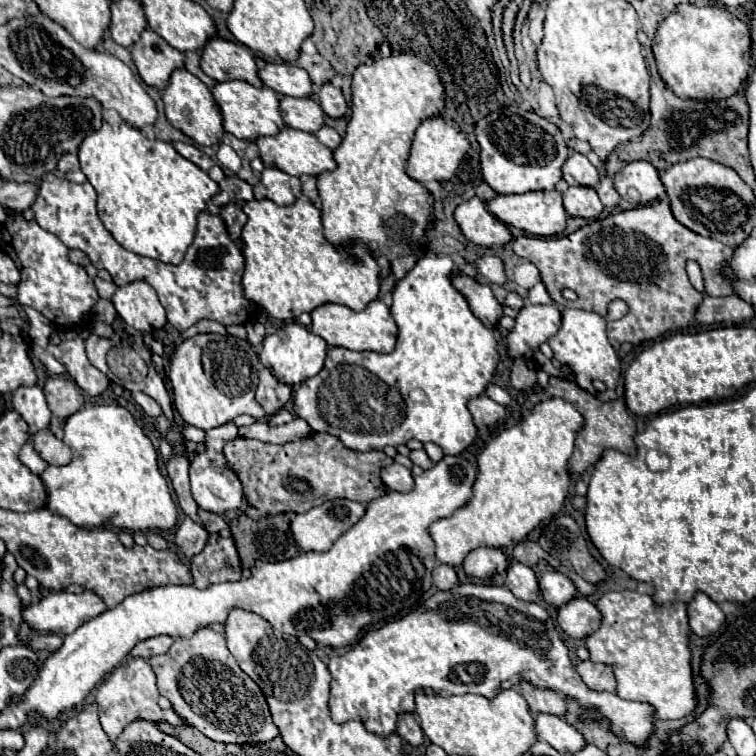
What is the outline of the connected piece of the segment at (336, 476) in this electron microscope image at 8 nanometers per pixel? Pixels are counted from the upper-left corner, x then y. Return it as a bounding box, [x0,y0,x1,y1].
[223,433,381,515]

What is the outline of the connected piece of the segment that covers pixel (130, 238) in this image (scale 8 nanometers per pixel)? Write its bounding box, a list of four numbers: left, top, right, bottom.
[79,123,219,265]

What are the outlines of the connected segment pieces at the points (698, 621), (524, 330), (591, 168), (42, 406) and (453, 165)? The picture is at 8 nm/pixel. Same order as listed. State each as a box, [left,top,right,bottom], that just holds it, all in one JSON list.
[[687,591,725,637],[509,305,561,357],[563,151,599,187],[13,387,51,435],[407,116,469,183]]

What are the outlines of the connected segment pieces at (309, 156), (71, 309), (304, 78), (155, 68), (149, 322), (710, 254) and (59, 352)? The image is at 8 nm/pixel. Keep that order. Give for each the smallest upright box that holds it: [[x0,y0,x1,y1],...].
[[257,129,337,175],[1,213,99,331],[259,63,311,97],[131,27,185,91],[113,281,167,333],[513,201,735,351],[47,339,109,395]]

